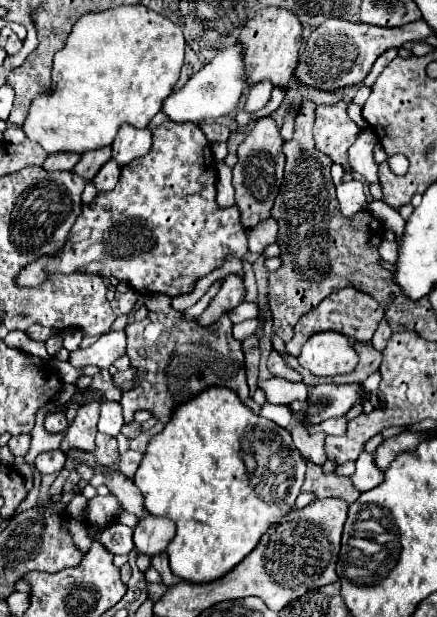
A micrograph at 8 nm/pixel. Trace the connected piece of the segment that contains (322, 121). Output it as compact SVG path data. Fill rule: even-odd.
M340 101L334 107L318 107L314 121L314 141L316 149L326 153L334 163L340 163L348 173L350 165L346 161L346 149L358 137L358 125L348 117L346 105Z

